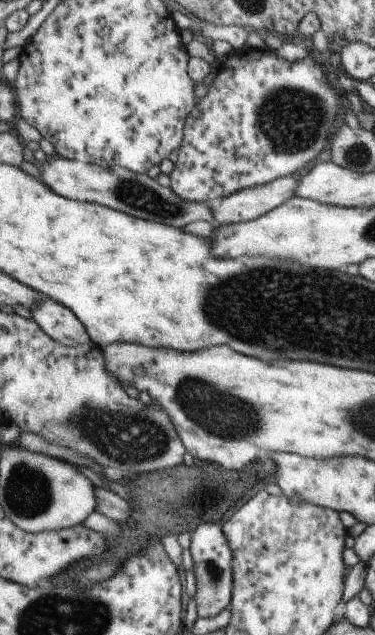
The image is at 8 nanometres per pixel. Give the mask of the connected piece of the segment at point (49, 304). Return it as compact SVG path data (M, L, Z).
M51 298L37 302L37 306L33 306L30 311L37 326L55 342L65 346L91 342L87 330L77 320L77 316L69 308L53 302Z

